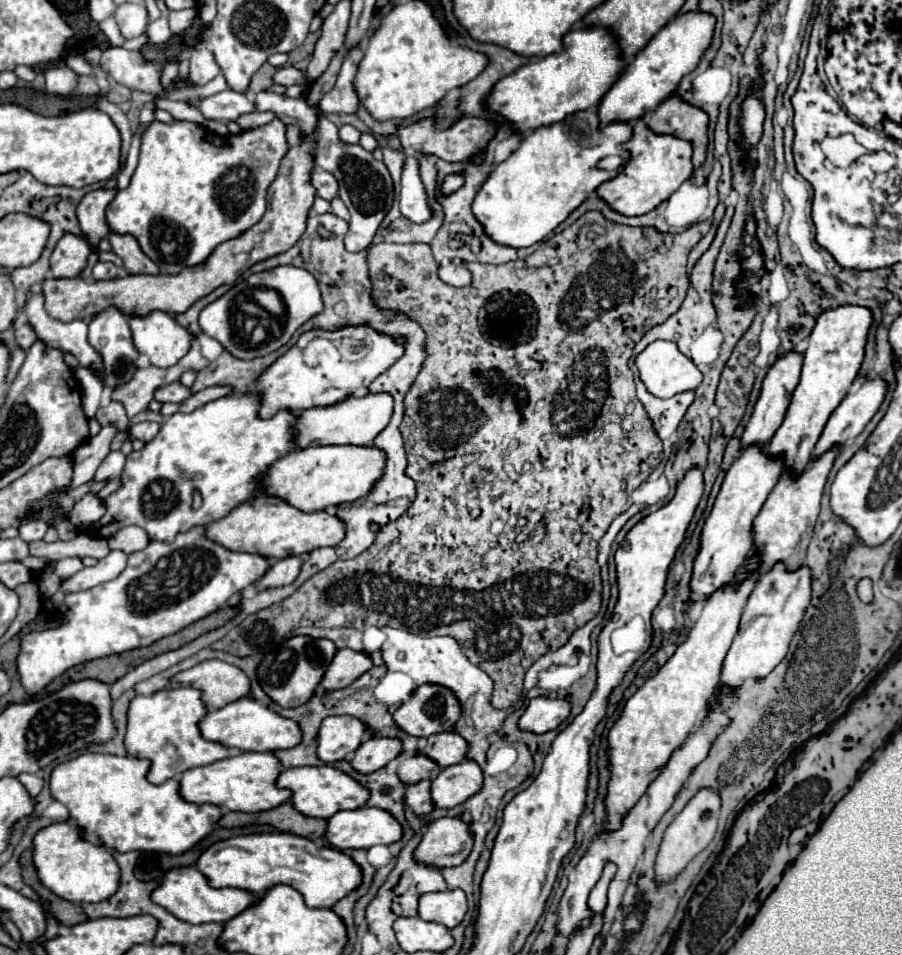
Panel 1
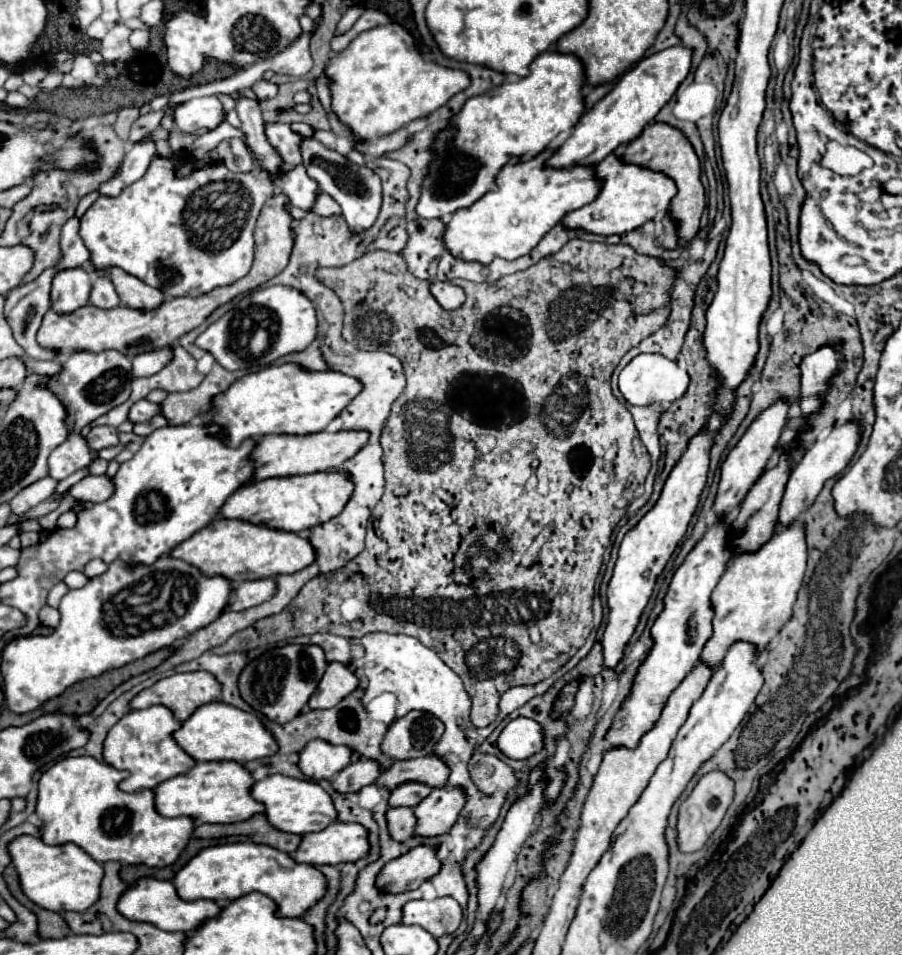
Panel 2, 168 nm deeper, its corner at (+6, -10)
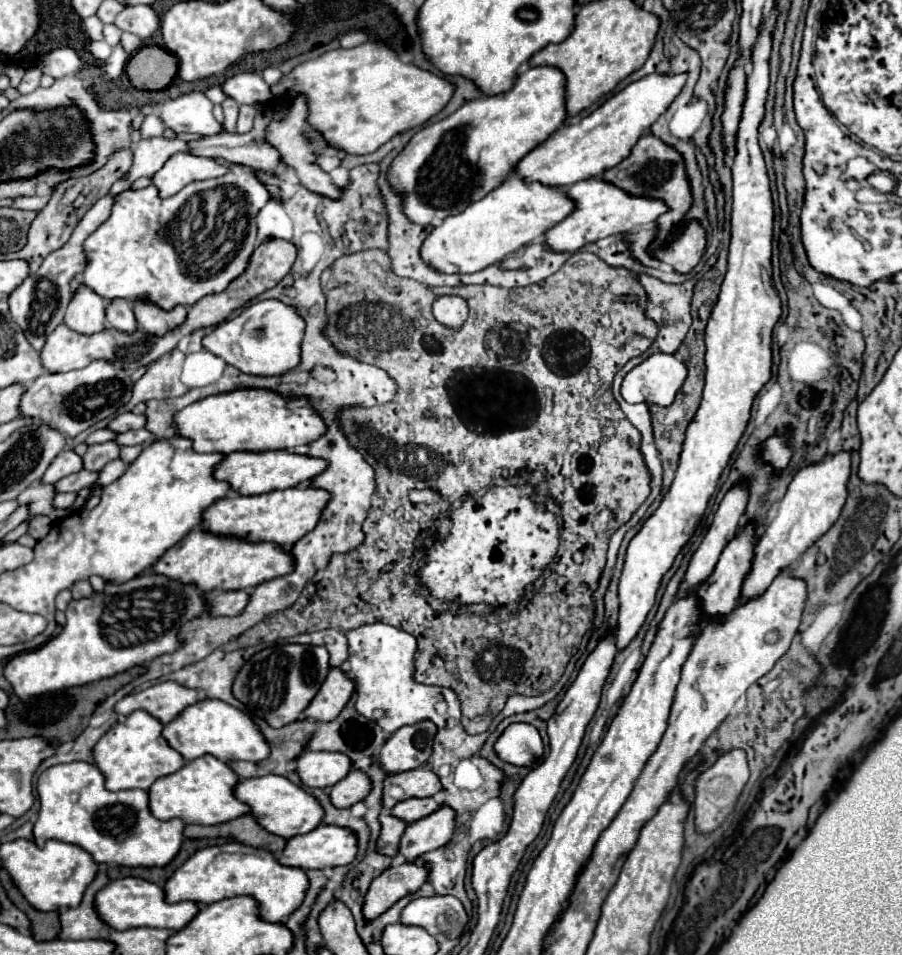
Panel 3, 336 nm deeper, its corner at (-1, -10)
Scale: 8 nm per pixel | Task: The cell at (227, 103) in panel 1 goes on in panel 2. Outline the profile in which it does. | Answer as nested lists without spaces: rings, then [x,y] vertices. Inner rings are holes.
[[[216,96],[192,98],[180,104],[174,112],[174,122],[182,132],[196,132],[200,128],[214,130],[220,122],[226,120],[222,102]]]

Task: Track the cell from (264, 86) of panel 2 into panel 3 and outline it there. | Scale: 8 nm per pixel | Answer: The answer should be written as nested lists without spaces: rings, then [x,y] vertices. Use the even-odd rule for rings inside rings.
[[[239,72],[231,78],[227,78],[221,84],[221,90],[235,98],[239,104],[251,104],[251,106],[263,106],[271,100],[269,84],[255,72]]]

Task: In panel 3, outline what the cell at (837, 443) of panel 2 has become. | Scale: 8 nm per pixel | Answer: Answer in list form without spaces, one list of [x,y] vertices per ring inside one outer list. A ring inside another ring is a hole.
[[[839,452],[835,456],[825,456],[819,464],[801,468],[793,476],[779,504],[777,516],[769,522],[765,534],[757,542],[751,570],[747,572],[741,586],[739,602],[749,602],[751,598],[759,598],[759,594],[763,594],[763,590],[767,590],[767,586],[771,586],[771,582],[783,570],[789,570],[803,556],[803,552],[811,548],[835,524],[835,518],[839,518],[843,504],[847,500],[849,466],[851,466],[849,454]]]

